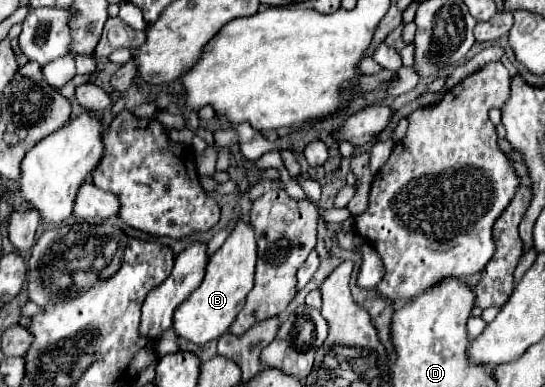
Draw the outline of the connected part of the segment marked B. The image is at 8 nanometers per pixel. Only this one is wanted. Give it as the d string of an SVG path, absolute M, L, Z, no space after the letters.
M238 222L220 250L208 260L206 274L196 292L174 312L174 332L178 338L190 340L194 344L206 344L220 338L238 312L244 306L246 294L254 284L254 266L256 266L256 238L248 222Z

